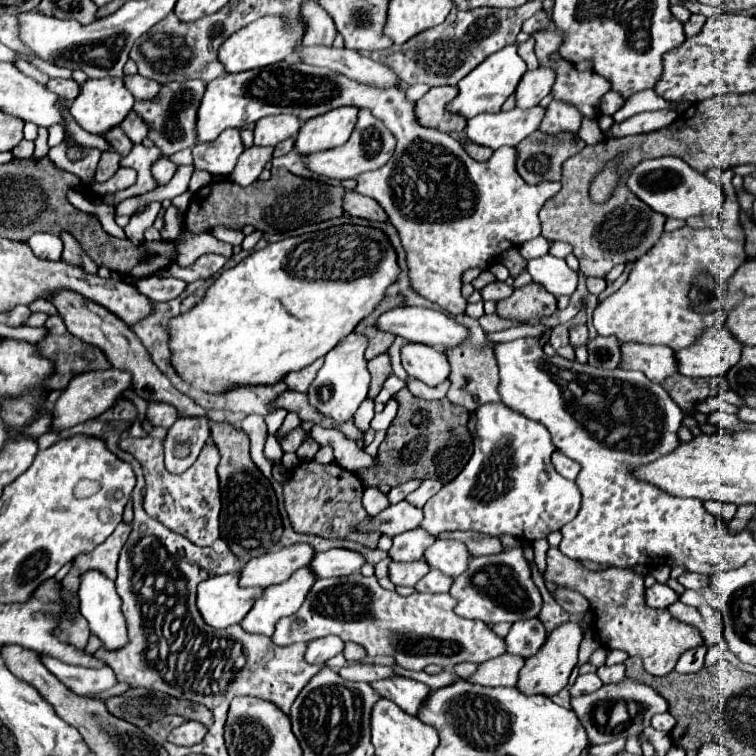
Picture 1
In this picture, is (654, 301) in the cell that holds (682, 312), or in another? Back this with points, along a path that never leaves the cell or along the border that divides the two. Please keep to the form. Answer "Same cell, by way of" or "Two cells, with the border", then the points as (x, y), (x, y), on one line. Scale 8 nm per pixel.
Same cell, by way of (664, 307)

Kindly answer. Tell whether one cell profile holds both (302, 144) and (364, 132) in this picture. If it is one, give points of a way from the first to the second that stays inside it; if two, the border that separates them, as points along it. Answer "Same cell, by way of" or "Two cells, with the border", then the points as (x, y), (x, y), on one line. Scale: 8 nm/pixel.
Two cells, with the border (304, 158), (316, 152), (328, 151), (332, 148), (343, 146), (348, 142), (356, 127), (359, 109)

